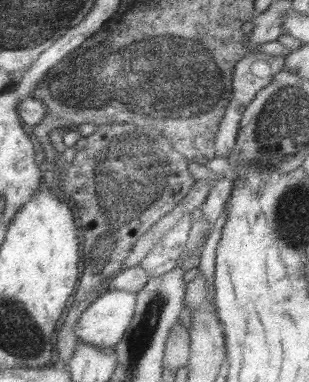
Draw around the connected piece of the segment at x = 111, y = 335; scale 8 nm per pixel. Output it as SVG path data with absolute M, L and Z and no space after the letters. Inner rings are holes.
M108 290L82 315L76 333L80 341L98 347L116 347L136 319L139 293Z

